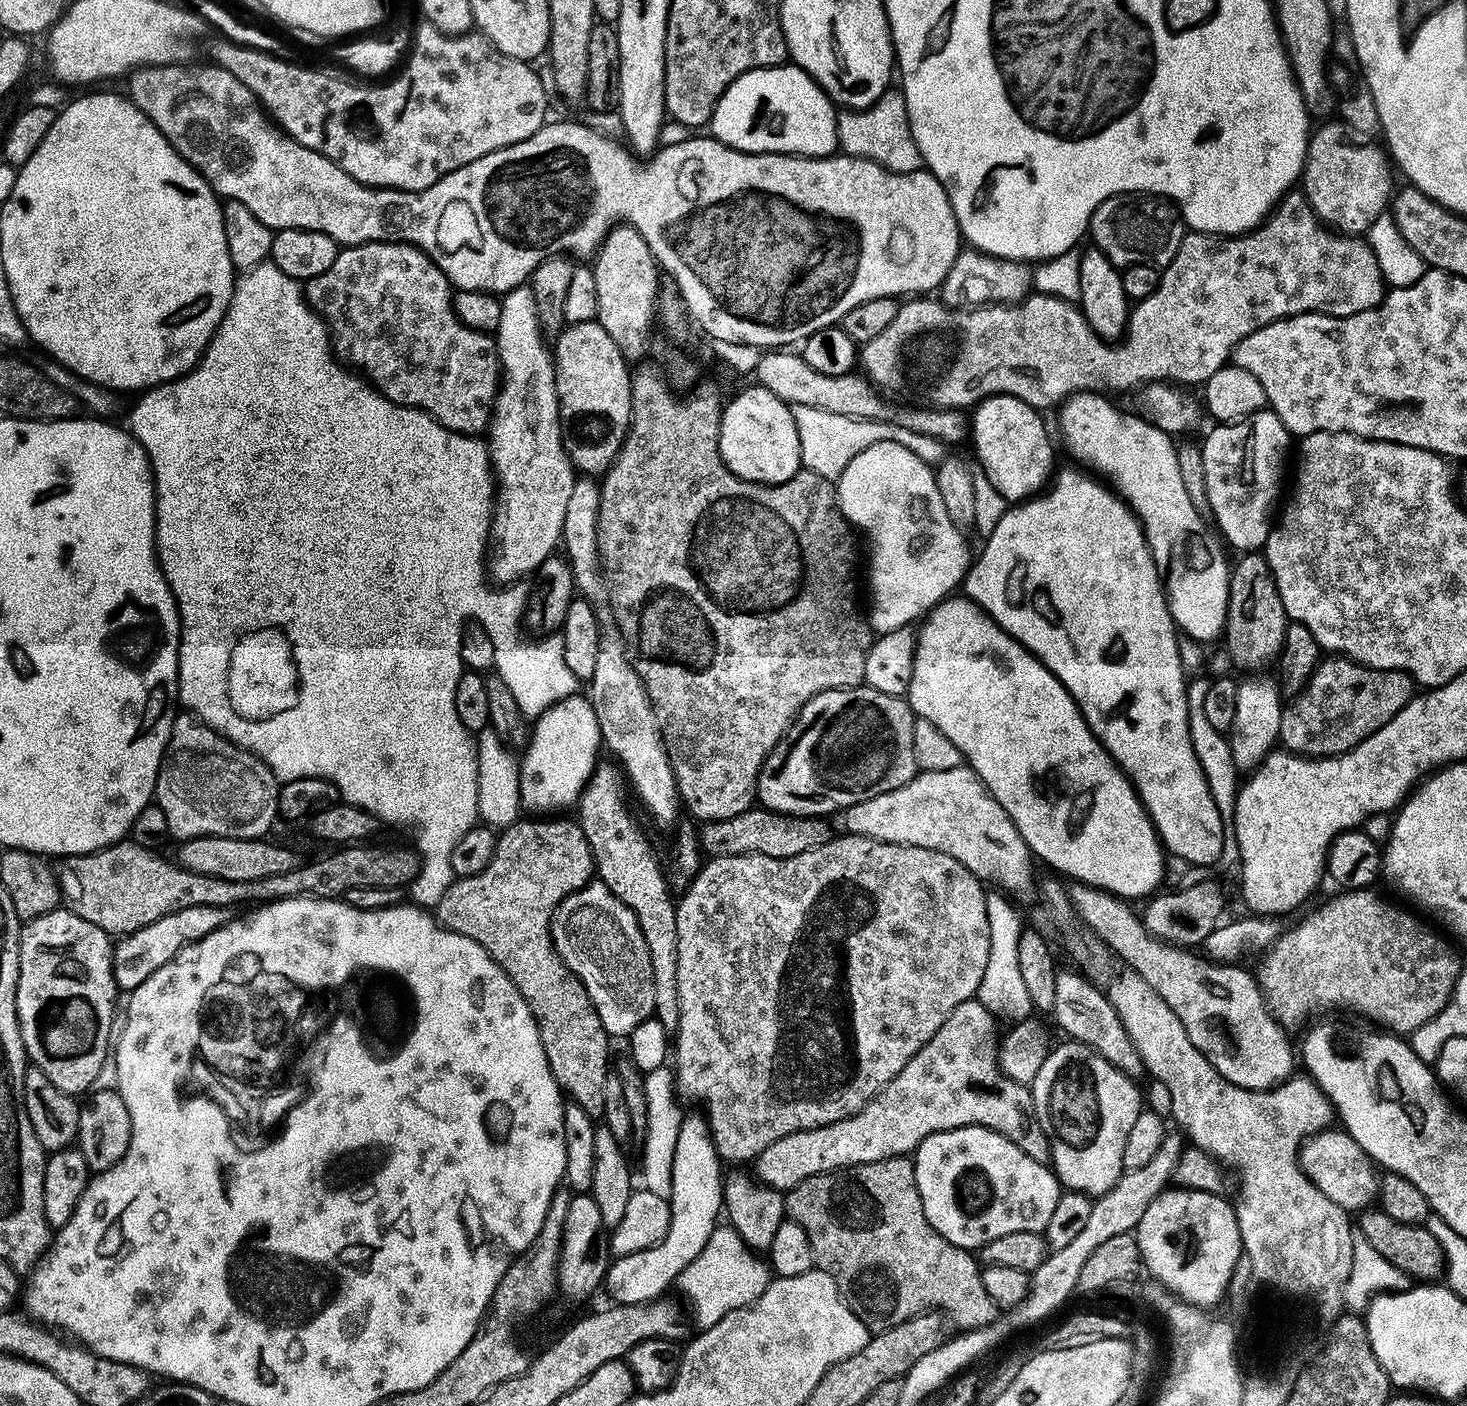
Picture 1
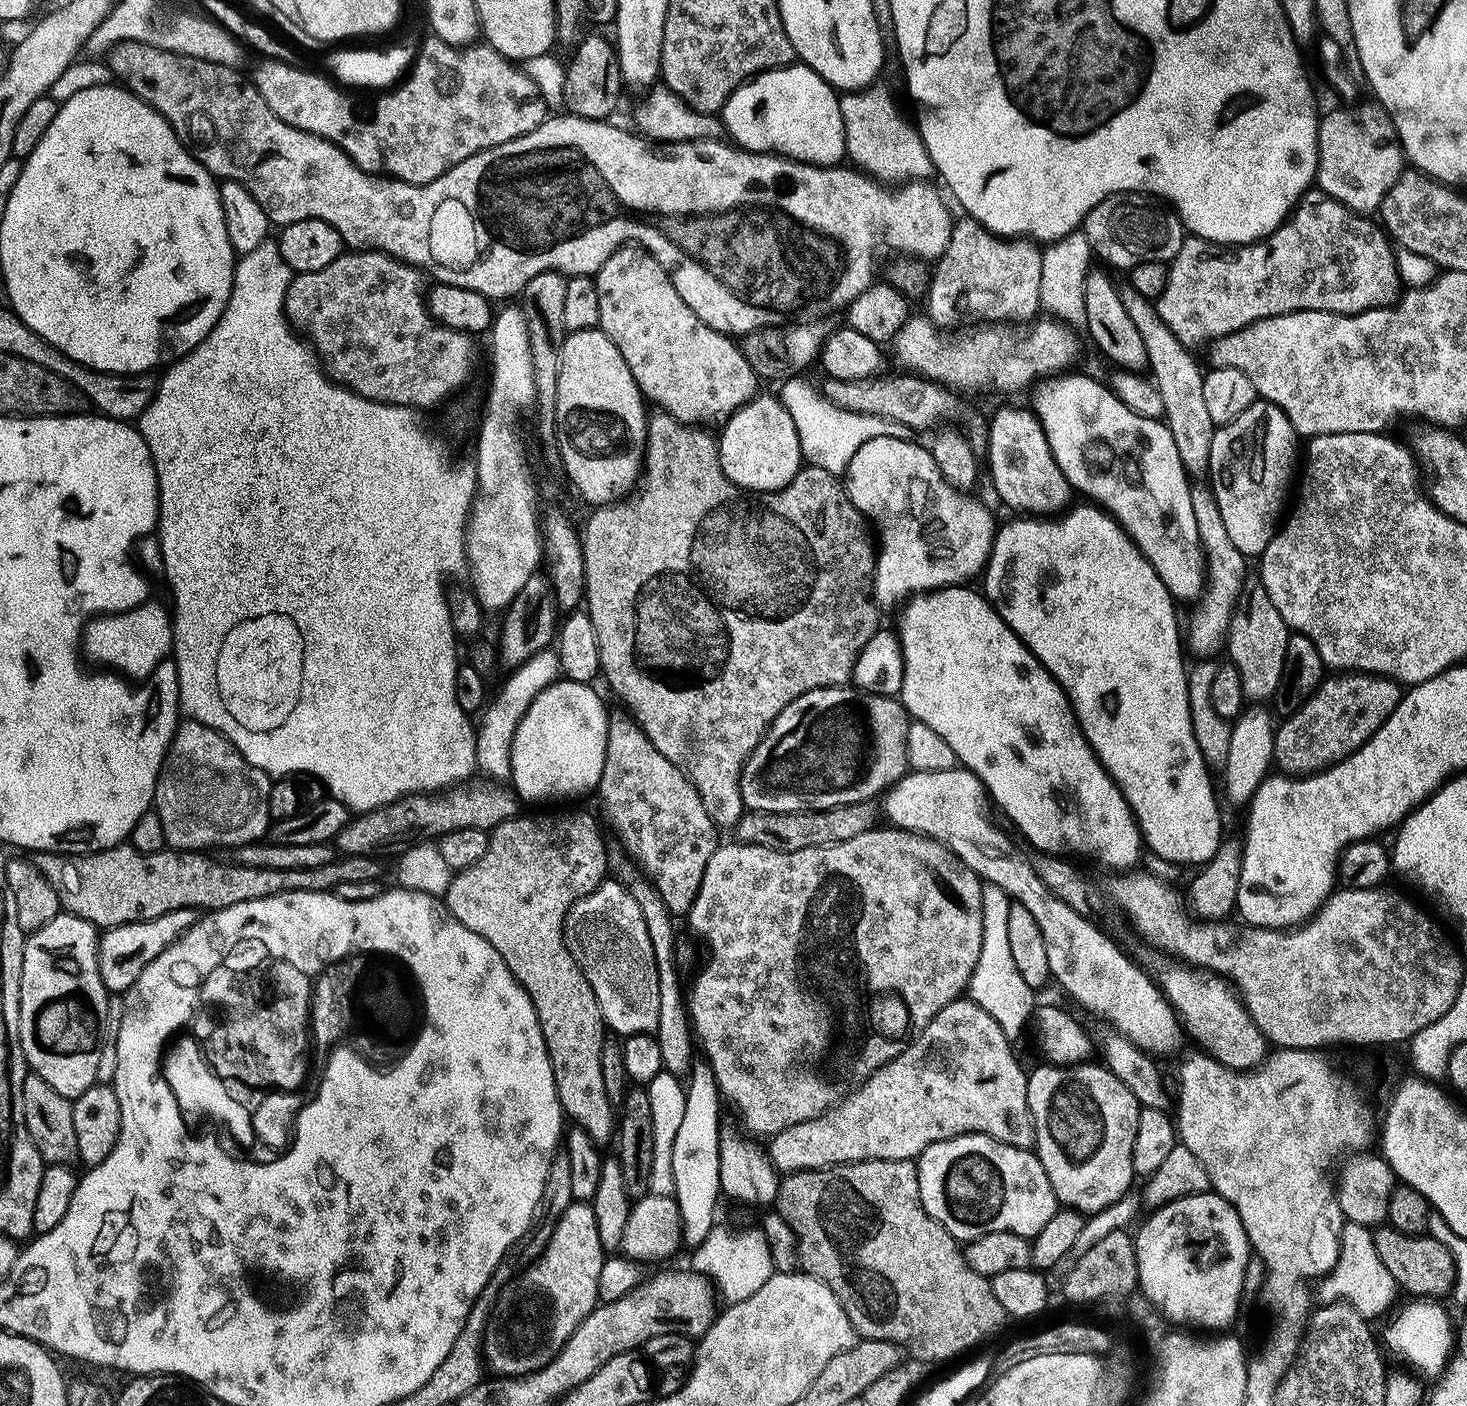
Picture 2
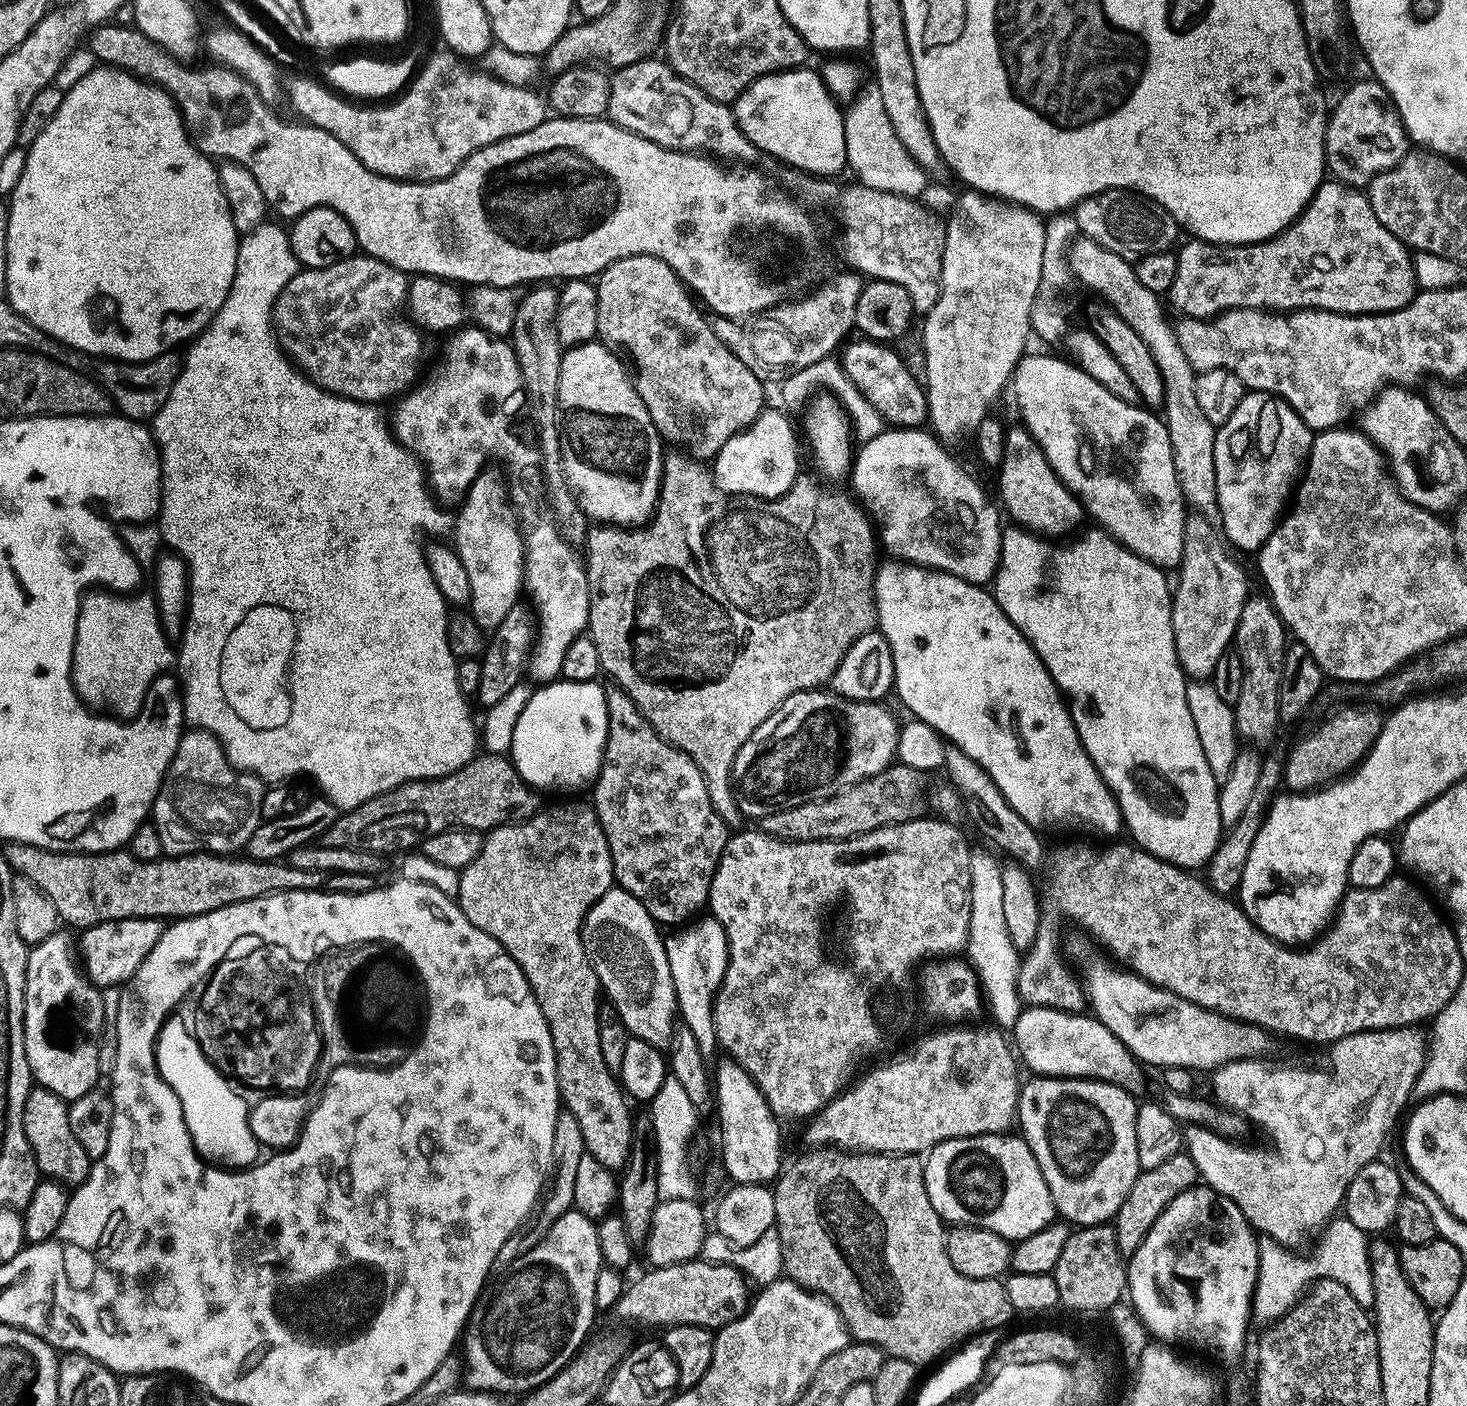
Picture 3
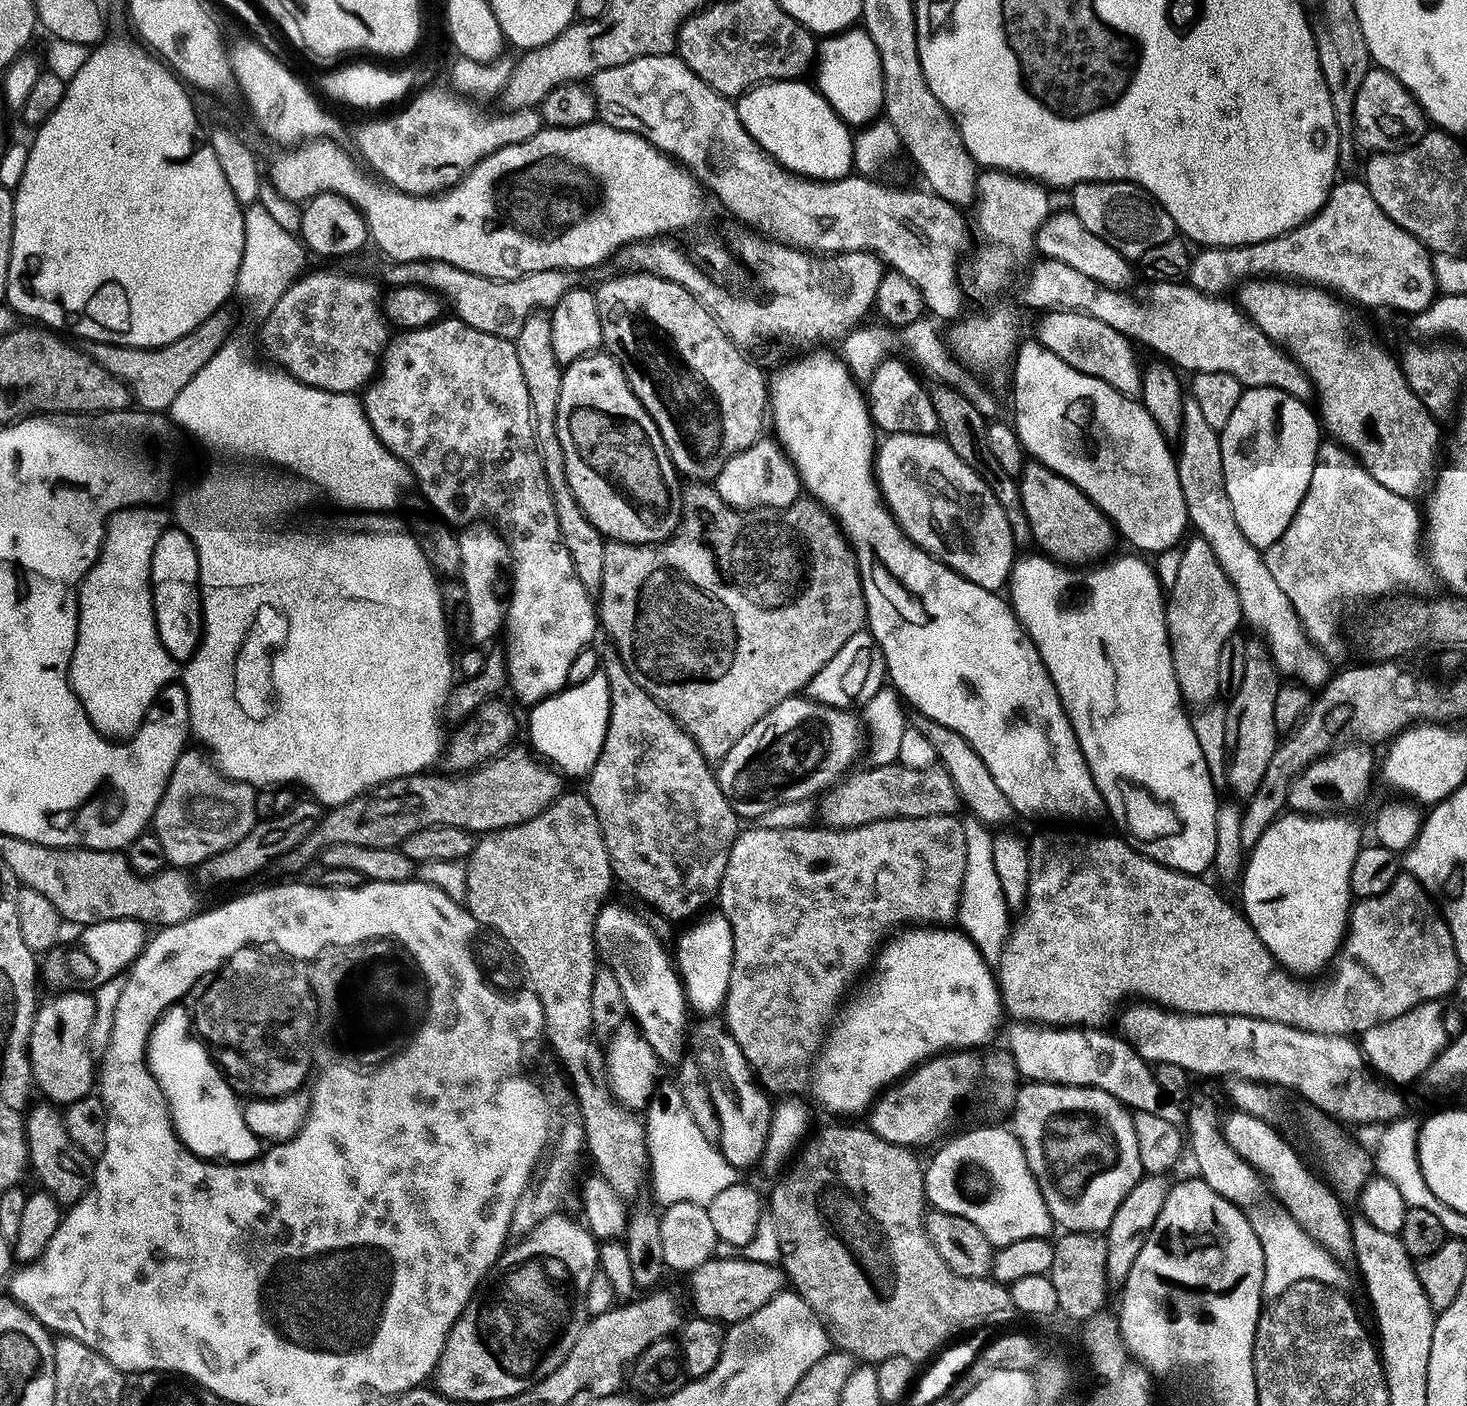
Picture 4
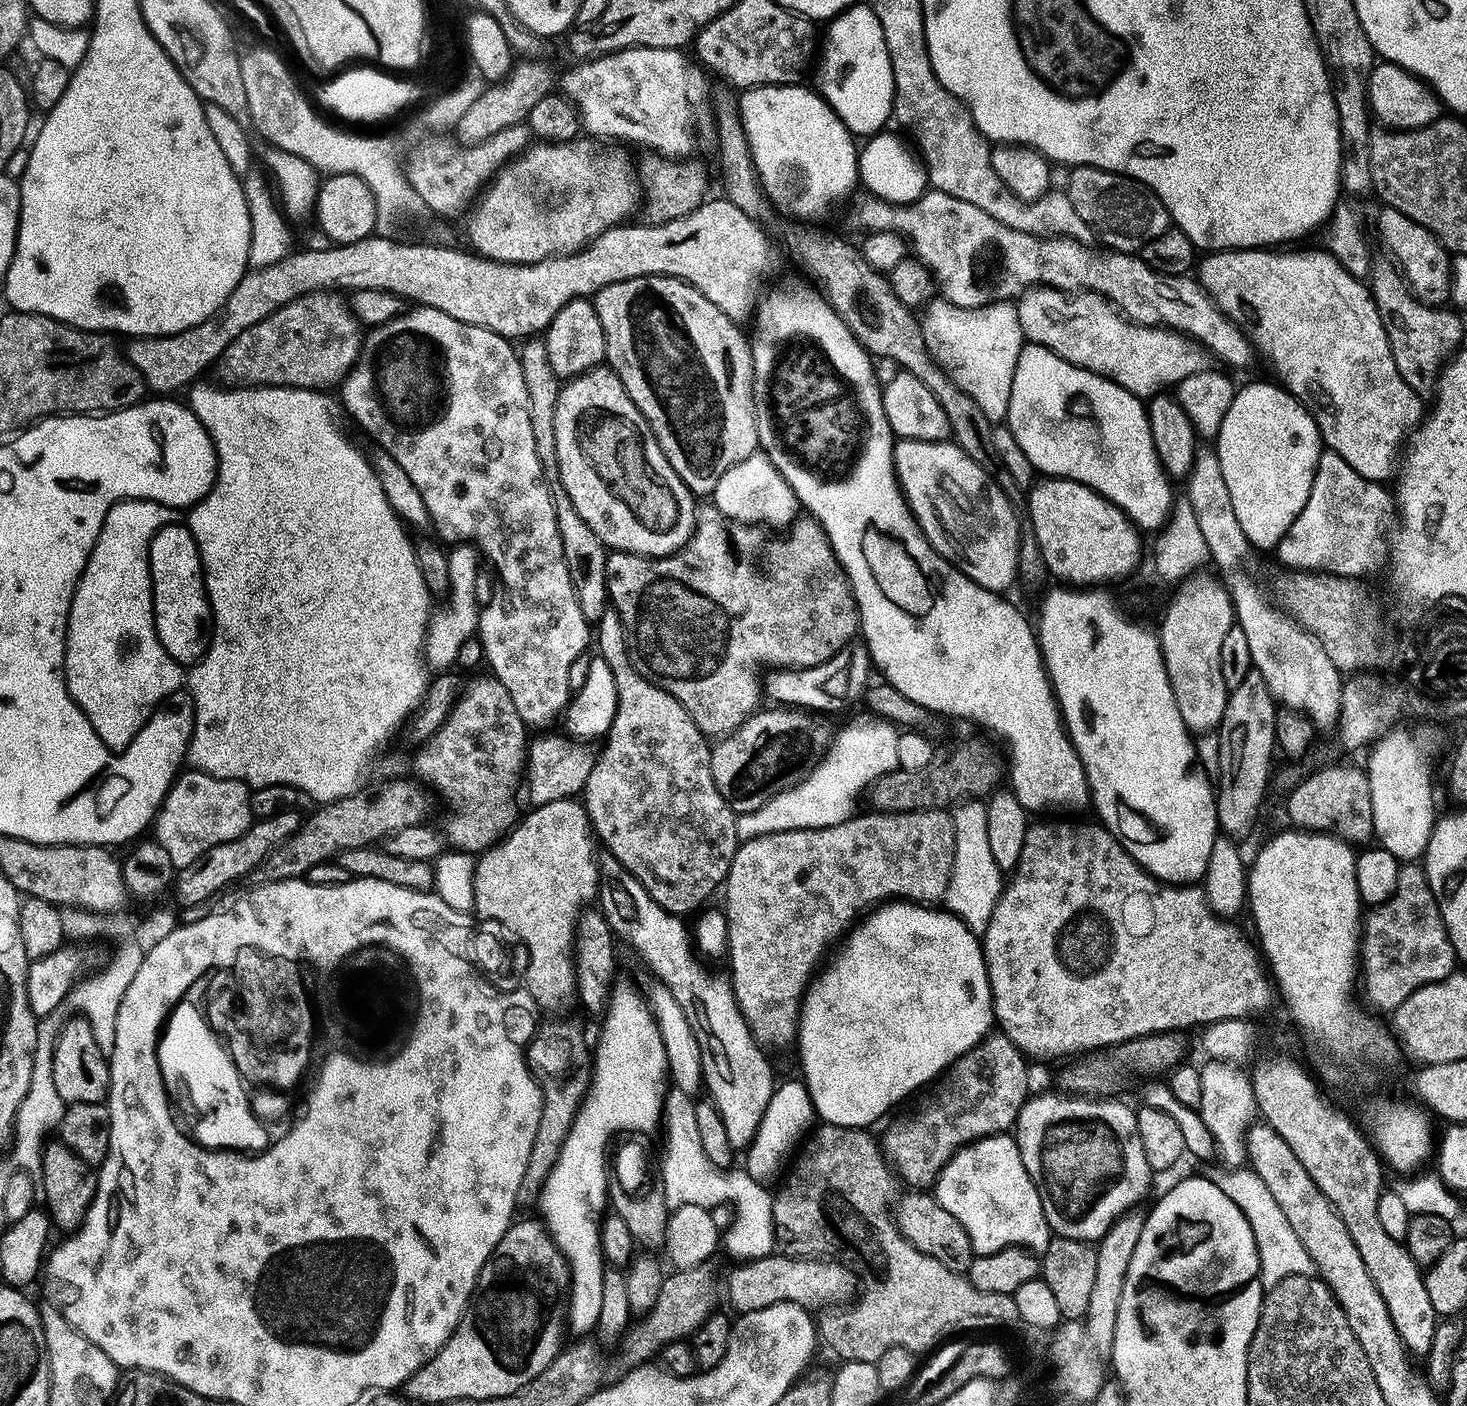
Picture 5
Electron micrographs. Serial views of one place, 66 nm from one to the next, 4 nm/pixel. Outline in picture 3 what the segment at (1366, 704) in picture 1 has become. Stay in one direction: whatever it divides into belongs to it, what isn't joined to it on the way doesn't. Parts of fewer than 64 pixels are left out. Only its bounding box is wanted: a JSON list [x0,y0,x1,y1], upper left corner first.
[1283,708,1382,792]

